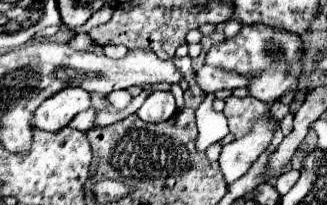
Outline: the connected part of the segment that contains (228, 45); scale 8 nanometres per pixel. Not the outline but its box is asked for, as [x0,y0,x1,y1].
[204,25,302,103]

